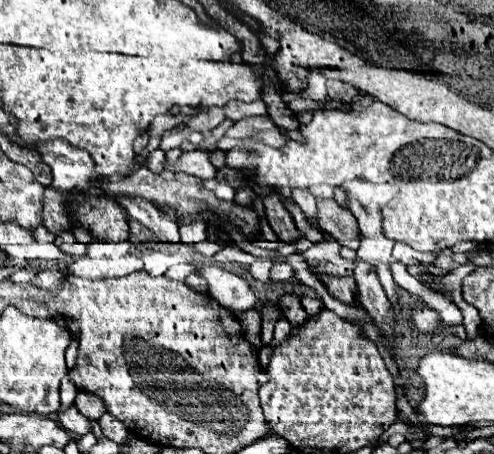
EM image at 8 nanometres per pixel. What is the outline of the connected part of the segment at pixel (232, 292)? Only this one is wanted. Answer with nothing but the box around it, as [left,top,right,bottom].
[201,265,257,313]

